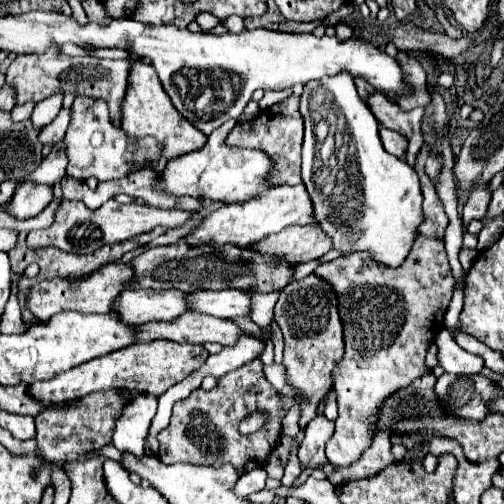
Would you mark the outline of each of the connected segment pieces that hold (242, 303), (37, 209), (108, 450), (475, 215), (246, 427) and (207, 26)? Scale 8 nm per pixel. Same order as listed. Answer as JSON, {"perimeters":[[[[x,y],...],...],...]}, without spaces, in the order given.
{"perimeters":[[[[237,289],[195,291],[189,295],[189,303],[197,313],[207,313],[223,319],[251,315],[251,295]]],[[[23,181],[17,185],[15,195],[3,205],[3,209],[13,215],[15,219],[29,219],[35,217],[49,205],[53,199],[53,189],[47,185],[37,185]]],[[[108,445],[99,450],[93,450],[89,455],[91,455],[91,457],[103,455],[105,458],[113,459],[119,463],[121,462],[121,452],[118,451],[114,445]]],[[[479,187],[479,189],[471,191],[471,195],[465,203],[465,209],[463,209],[463,225],[467,227],[471,219],[481,219],[485,215],[489,201],[491,201],[491,195],[489,195],[487,187]]],[[[265,411],[251,413],[251,417],[245,417],[245,419],[241,421],[239,431],[241,431],[243,435],[251,435],[251,433],[255,433],[255,431],[263,429],[263,427],[265,427],[265,423],[267,423],[267,419],[269,419],[269,415],[267,415]]],[[[204,12],[197,16],[196,22],[202,28],[203,32],[210,32],[209,30],[213,29],[219,24],[219,20],[210,13]]]]}

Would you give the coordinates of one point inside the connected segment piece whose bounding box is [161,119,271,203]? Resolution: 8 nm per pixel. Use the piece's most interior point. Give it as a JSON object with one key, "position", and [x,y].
{"position":[221,173]}

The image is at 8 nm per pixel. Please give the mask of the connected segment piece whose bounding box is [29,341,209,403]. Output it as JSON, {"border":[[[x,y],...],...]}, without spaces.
{"border":[[[175,341],[135,343],[135,345],[129,345],[127,349],[117,349],[115,353],[107,353],[103,357],[97,357],[95,361],[87,361],[75,369],[59,373],[53,379],[31,383],[29,393],[31,393],[31,397],[35,397],[43,403],[73,401],[73,399],[85,397],[93,391],[119,389],[119,387],[129,387],[129,389],[137,389],[141,393],[151,393],[155,397],[159,397],[171,385],[183,381],[187,375],[197,371],[207,361],[207,357],[209,357],[209,351],[203,349],[203,345],[175,343]]]}

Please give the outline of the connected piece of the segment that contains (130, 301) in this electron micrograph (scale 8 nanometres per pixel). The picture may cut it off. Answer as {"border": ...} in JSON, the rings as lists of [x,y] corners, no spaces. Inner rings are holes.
{"border":[[[129,289],[117,299],[115,311],[125,323],[143,325],[143,321],[171,321],[191,309],[187,309],[187,293],[175,289]]]}

